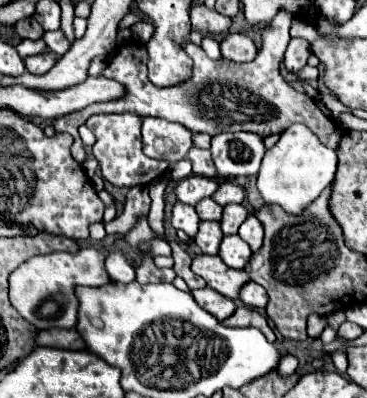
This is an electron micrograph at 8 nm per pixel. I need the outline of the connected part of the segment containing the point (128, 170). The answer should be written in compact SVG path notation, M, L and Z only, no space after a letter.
M125 112L125 114L95 114L85 126L95 134L97 142L93 144L93 154L99 160L101 174L115 186L133 188L139 184L151 184L155 178L161 178L167 170L165 160L153 160L143 154L141 148L141 116Z

